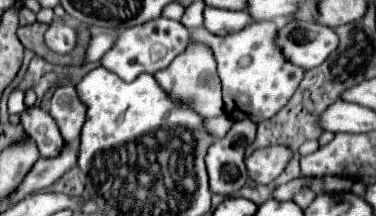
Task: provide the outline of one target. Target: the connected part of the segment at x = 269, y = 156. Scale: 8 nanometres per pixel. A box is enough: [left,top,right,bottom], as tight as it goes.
[246,145,294,185]

